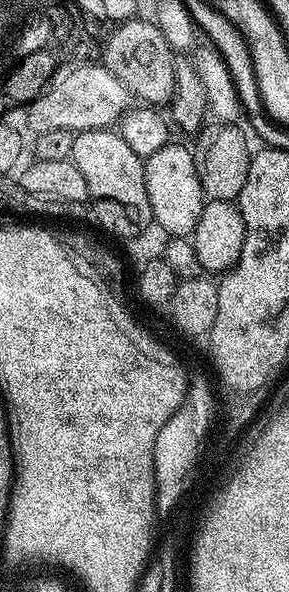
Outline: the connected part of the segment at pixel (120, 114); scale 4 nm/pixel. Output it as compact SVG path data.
M91 62L76 63L79 64L76 68L60 67L44 91L26 105L27 124L32 128L32 133L38 134L45 130L69 130L76 133L111 128L123 119L129 108L127 87L102 63L87 63Z

